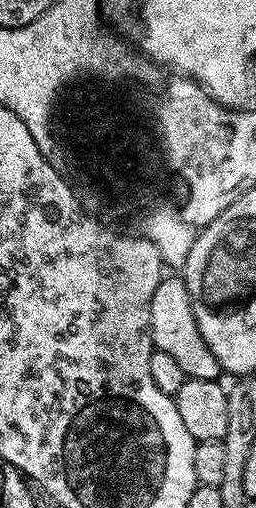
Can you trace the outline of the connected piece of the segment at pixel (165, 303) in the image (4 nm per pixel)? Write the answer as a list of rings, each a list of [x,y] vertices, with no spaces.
[[[164,276],[157,284],[157,292],[153,292],[153,300],[149,304],[149,324],[151,344],[154,349],[165,352],[185,372],[188,378],[197,380],[216,380],[221,371],[217,364],[217,356],[209,352],[209,344],[201,336],[201,328],[197,328],[197,320],[193,316],[193,304],[189,300],[189,288],[182,277]]]

